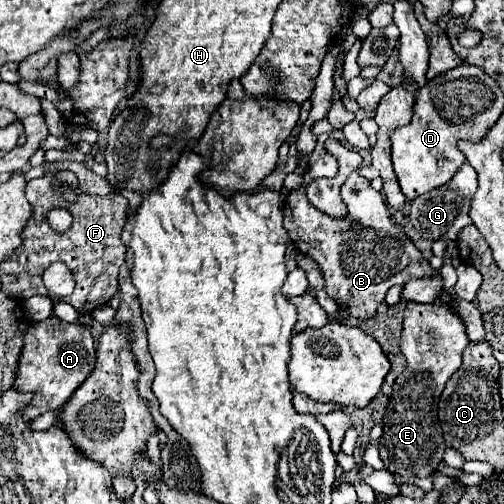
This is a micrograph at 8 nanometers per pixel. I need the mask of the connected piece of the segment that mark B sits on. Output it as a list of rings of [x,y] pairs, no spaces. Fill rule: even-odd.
[[[359,172],[349,174],[341,193],[349,208],[349,216],[333,220],[309,204],[303,188],[289,192],[283,206],[283,226],[293,244],[319,264],[327,282],[325,290],[329,298],[343,302],[355,318],[373,318],[391,286],[405,284],[413,278],[429,278],[437,272],[393,222],[383,196],[373,190],[369,182],[359,176]],[[355,188],[359,190],[357,194],[353,192]]]

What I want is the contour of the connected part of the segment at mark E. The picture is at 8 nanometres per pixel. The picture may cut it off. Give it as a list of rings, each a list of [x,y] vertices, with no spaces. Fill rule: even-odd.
[[[413,302],[405,306],[401,352],[407,358],[407,368],[395,380],[395,390],[389,396],[389,406],[383,416],[383,434],[377,448],[381,460],[389,462],[389,466],[399,464],[397,456],[403,456],[407,478],[431,476],[443,460],[445,442],[437,420],[437,404],[445,382],[461,366],[461,356],[467,344],[469,338],[465,326],[453,308],[437,302]]]

